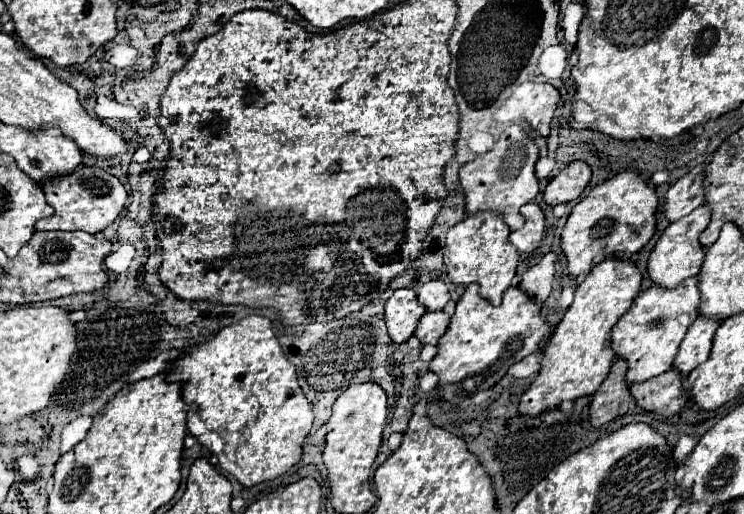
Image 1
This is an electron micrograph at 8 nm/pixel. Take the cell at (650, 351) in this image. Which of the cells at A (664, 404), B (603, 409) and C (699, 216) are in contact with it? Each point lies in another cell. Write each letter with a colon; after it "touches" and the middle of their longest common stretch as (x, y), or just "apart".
A: touches (651, 377)
B: touches (627, 368)
C: touches (676, 285)

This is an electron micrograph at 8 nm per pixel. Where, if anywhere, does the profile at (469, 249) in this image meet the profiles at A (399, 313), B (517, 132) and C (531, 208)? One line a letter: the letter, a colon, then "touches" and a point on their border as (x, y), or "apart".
A: apart
B: touches (497, 211)
C: touches (513, 244)

